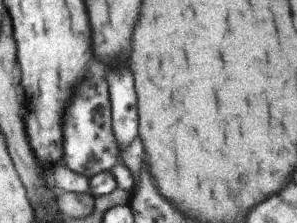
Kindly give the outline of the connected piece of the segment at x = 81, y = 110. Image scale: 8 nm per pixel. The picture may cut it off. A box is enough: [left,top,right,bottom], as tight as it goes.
[63,79,120,180]

